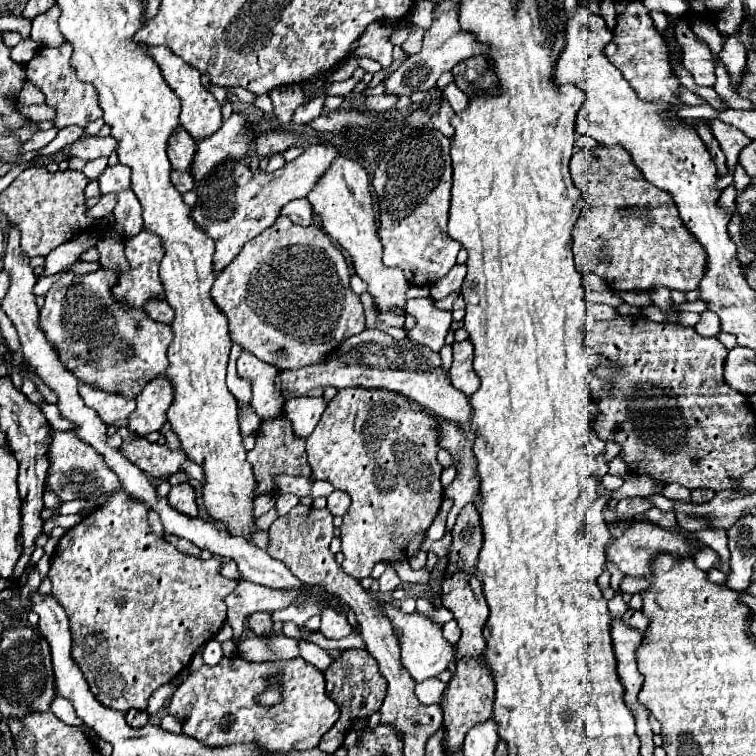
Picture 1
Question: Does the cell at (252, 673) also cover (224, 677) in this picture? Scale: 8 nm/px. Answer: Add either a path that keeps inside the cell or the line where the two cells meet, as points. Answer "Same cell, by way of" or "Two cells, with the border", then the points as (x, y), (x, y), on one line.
Same cell, by way of (234, 677)

